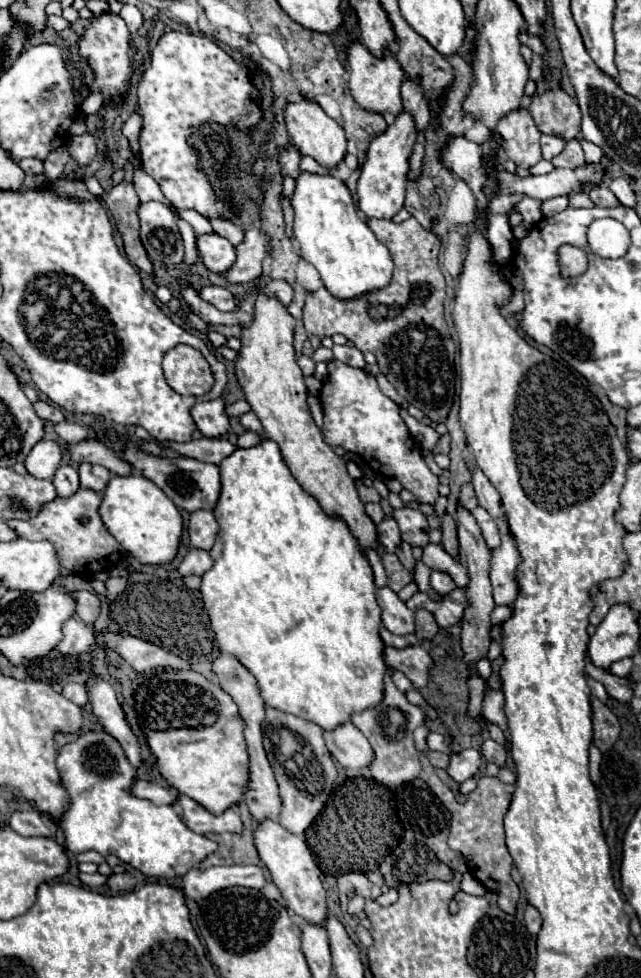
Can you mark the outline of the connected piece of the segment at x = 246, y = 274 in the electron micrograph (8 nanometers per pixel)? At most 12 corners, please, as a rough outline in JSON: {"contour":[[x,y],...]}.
{"contour":[[247,230],[235,246],[235,264],[221,274],[229,284],[261,276],[267,238]]}

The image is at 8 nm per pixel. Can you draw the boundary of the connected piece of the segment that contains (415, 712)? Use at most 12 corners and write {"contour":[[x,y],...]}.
{"contour":[[385,674],[381,704],[351,716],[375,752],[373,780],[419,776],[425,720]]}

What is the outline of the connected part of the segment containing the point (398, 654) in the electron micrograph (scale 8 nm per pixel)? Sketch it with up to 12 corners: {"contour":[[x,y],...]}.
{"contour":[[385,646],[387,668],[415,688],[427,684],[431,658],[423,646]]}

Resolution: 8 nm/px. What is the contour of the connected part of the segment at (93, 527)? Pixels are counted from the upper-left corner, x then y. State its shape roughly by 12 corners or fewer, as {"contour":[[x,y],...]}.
{"contour":[[79,488],[31,520],[7,520],[27,540],[49,540],[71,574],[123,560],[99,516],[101,494]]}

